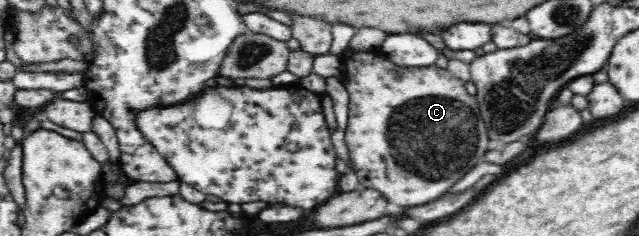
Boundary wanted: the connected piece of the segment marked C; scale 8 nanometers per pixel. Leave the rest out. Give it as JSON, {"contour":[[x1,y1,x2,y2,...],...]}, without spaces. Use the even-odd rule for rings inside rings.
{"contour":[[348,48,342,55,343,61,346,63,346,68,342,71,341,79,343,85,348,89,350,94,350,108,349,108,349,121,345,129,345,142,348,147,350,164,353,165,354,173,359,178,361,188,372,189,380,191,380,195,400,207,412,207,430,203,438,199,474,165,474,155,476,157,483,157,485,151,488,149,488,141,490,137,487,133,485,121,478,110,476,98,469,93,466,93,464,81,460,81,446,69,440,69,436,65,432,67,422,67,422,69,404,69,404,67,396,67,394,62,388,62,384,55,376,52,373,53,359,53,354,52,354,48]]}

